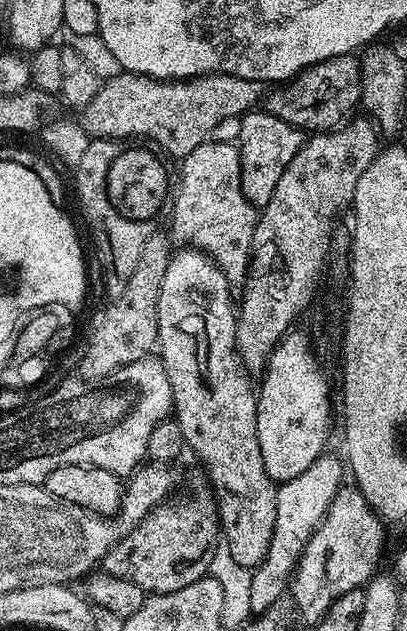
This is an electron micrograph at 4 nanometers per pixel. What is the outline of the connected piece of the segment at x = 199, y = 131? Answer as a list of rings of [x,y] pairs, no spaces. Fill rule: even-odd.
[[[121,73],[99,86],[94,100],[81,112],[80,123],[94,139],[149,141],[181,161],[196,145],[211,138],[220,121],[255,110],[263,99],[263,84],[235,75],[199,75],[197,79],[163,81]]]

